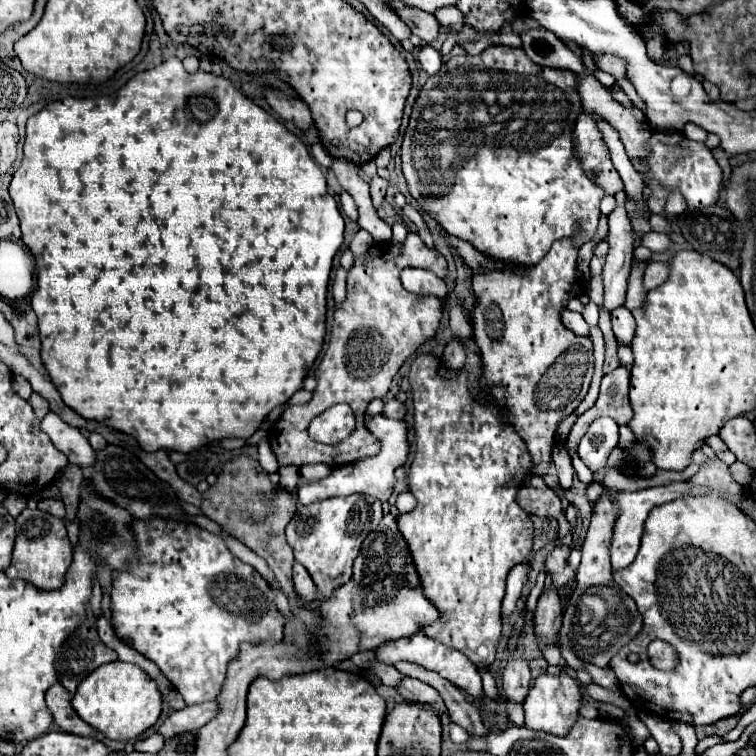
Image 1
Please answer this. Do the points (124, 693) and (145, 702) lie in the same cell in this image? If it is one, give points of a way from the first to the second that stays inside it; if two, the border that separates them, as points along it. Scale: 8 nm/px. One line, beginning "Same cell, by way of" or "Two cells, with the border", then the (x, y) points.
Same cell, by way of (132, 704)

